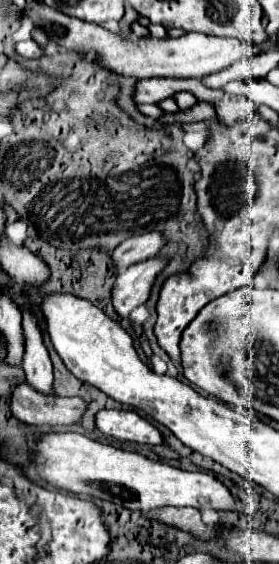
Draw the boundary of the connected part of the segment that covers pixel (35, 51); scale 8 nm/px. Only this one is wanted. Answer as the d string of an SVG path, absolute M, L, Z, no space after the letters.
M33 38L29 40L23 40L23 42L17 42L17 54L21 58L41 58L47 54L45 48L41 48Z

